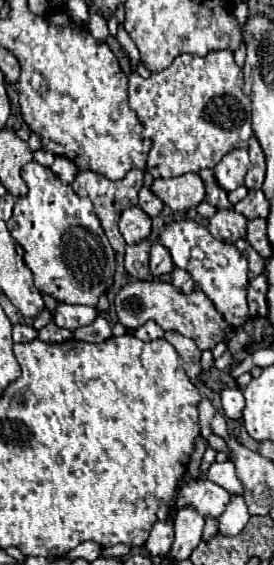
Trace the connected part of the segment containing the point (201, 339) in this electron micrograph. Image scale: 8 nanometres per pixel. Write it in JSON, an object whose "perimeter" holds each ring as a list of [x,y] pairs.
{"perimeter":[[[140,280],[128,282],[116,294],[114,306],[116,306],[120,324],[126,326],[128,330],[136,330],[144,322],[154,320],[162,330],[174,330],[174,332],[180,332],[182,336],[192,338],[200,350],[214,348],[214,344],[218,344],[224,336],[232,338],[232,332],[234,332],[202,290],[194,290],[192,294],[186,296],[186,294],[180,294],[168,282],[140,282]]]}

